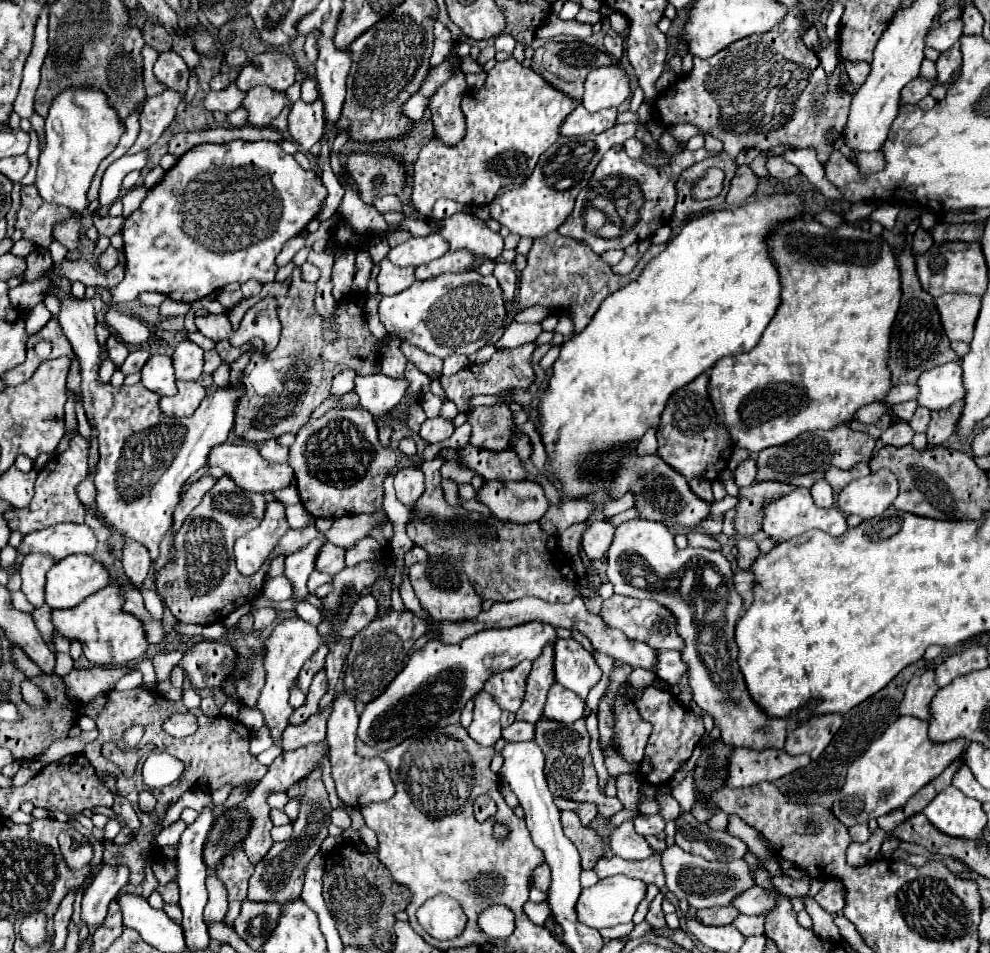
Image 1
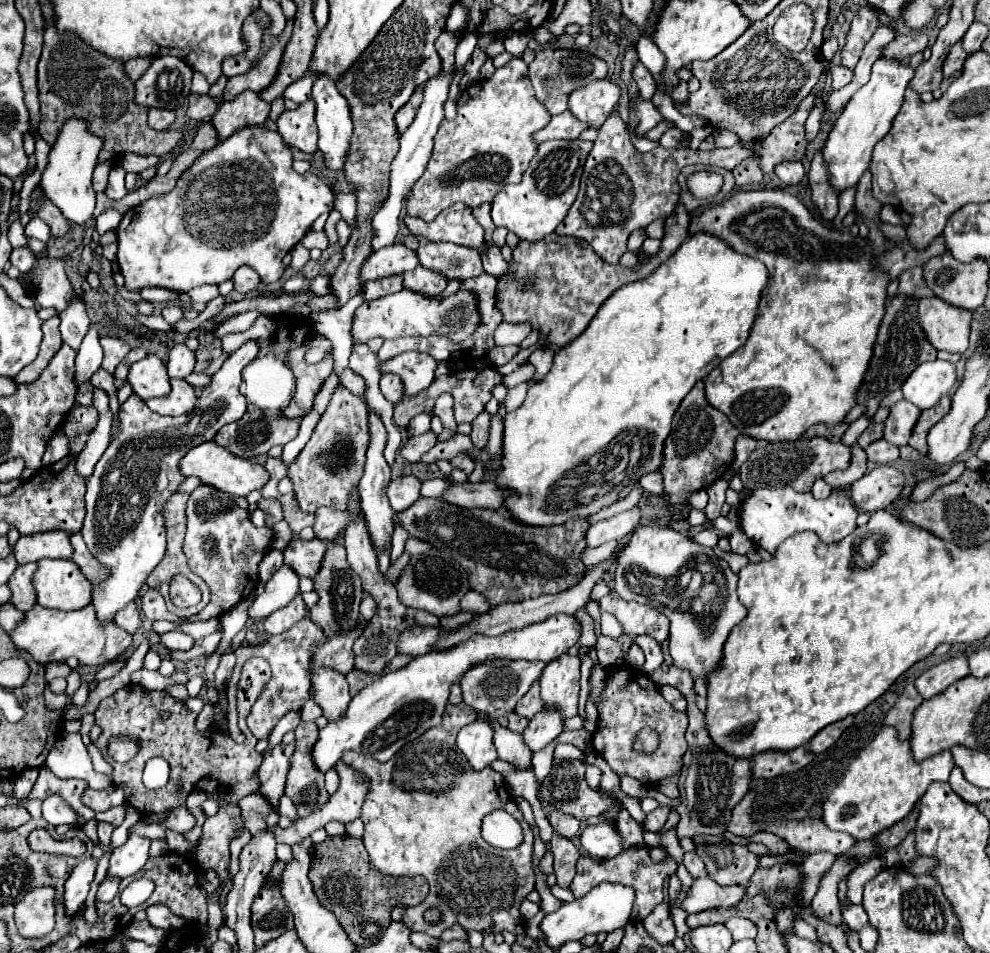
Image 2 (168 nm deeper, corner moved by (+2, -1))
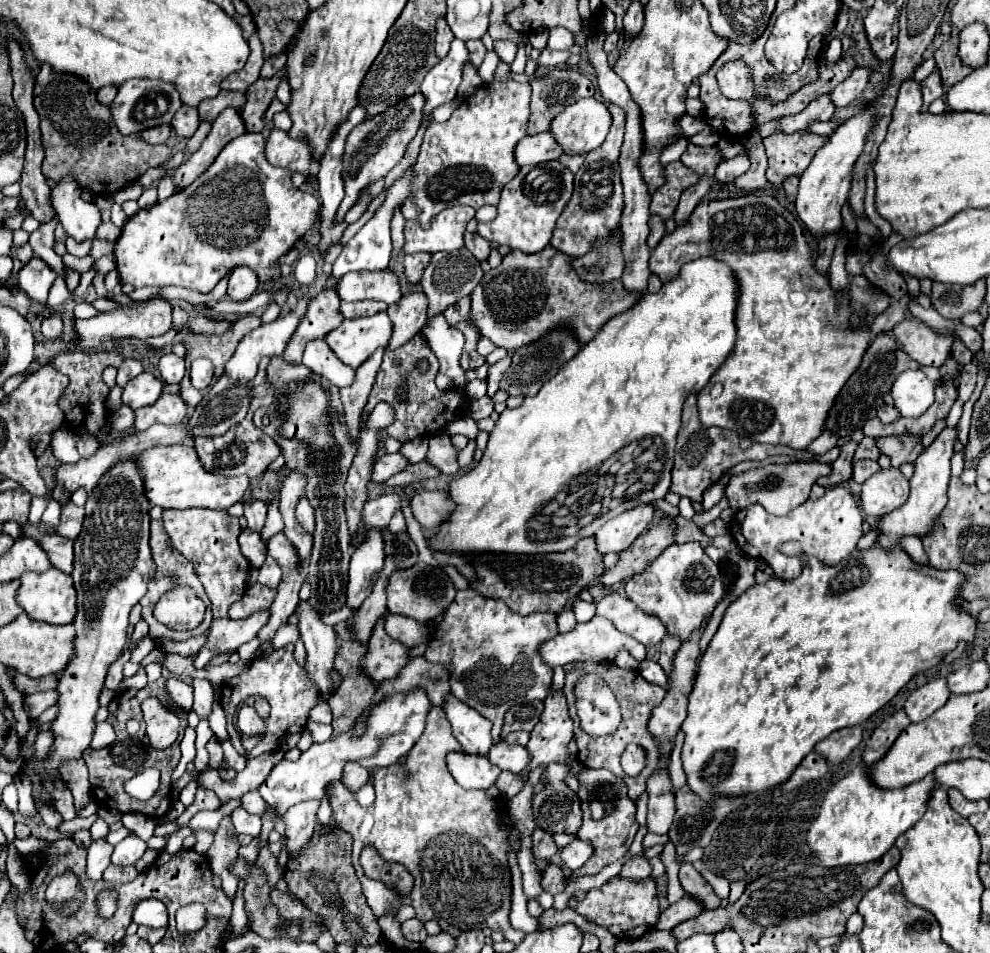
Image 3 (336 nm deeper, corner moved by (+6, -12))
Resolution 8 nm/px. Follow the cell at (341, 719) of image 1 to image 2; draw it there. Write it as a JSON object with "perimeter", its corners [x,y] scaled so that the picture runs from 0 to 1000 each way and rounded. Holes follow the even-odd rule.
{"perimeter":[[[333,701],[315,703],[315,718],[317,737],[325,743],[325,749],[331,756],[345,753],[345,749],[349,749],[349,741],[356,735],[347,707]]]}

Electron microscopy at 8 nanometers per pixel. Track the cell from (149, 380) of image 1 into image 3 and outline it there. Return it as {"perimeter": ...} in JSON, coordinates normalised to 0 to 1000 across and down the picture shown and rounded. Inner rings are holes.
{"perimeter":[[[141,391],[123,408],[123,423],[131,429],[154,425],[164,412],[164,402],[154,391]]]}

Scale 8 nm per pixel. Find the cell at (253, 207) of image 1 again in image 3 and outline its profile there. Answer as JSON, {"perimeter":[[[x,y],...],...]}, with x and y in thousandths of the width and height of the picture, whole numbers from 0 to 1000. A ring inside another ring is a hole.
{"perimeter":[[[246,140],[232,148],[218,169],[200,186],[192,196],[176,203],[166,213],[158,213],[154,219],[141,219],[123,238],[123,247],[117,253],[117,282],[123,297],[135,301],[190,301],[202,307],[212,307],[216,299],[234,282],[248,278],[259,284],[263,295],[275,295],[283,291],[281,270],[297,259],[297,255],[321,232],[321,211],[309,200],[303,200],[293,190],[295,182],[283,175],[275,175],[267,165],[265,140]]]}

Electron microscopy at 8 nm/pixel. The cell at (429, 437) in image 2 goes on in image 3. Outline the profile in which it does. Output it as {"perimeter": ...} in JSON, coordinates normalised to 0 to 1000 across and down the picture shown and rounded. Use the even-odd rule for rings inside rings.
{"perimeter":[[[404,475],[380,480],[380,482],[378,482],[376,505],[378,505],[378,507],[382,507],[382,505],[390,505],[390,503],[394,503],[396,498],[404,496],[406,492],[410,492],[410,490],[412,490],[412,484],[410,484],[410,480],[406,480]]]}

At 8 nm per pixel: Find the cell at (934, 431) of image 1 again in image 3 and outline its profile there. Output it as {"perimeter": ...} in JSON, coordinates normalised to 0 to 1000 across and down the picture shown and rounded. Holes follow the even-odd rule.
{"perimeter":[[[901,456],[901,459],[887,459],[885,469],[889,475],[899,480],[901,490],[909,490],[913,486],[923,486],[925,480],[931,475],[929,459],[925,456]]]}

